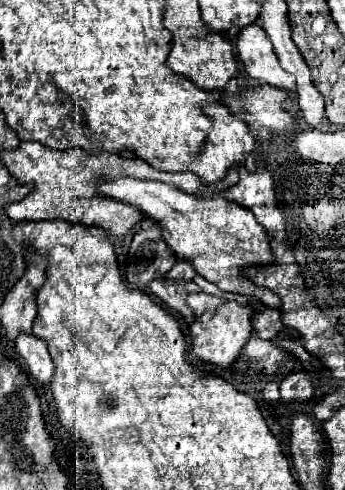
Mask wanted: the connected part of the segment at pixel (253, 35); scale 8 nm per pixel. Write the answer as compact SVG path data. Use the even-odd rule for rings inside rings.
M255 22L245 26L239 32L237 38L237 50L239 50L239 60L243 62L247 74L255 78L259 84L271 84L289 90L291 98L285 102L285 108L297 116L301 116L301 110L297 106L297 96L295 96L295 78L287 74L279 60L277 54L273 52L273 46L269 42L269 36L265 30Z

